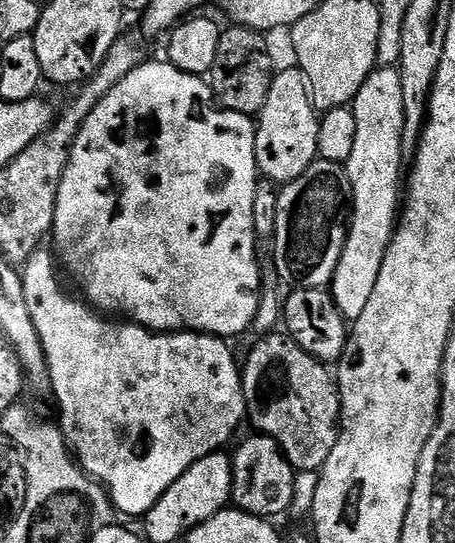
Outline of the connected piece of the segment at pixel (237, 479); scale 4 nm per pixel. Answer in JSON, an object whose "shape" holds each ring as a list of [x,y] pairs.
{"shape":[[[252,435],[241,446],[233,459],[233,495],[232,504],[245,513],[253,513],[256,517],[274,519],[289,509],[293,501],[293,492],[297,489],[297,481],[293,464],[289,462],[281,445],[275,439],[264,435]]]}

